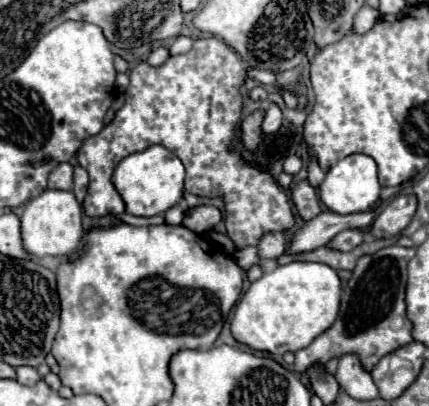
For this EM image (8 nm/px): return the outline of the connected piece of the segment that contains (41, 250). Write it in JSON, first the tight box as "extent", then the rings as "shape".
{"extent":[20,190,84,258],"shape":[[[44,190],[40,196],[28,200],[20,222],[22,222],[20,226],[22,244],[24,244],[24,250],[32,258],[44,258],[46,254],[48,256],[68,256],[76,252],[80,238],[84,234],[82,206],[70,190]]]}

